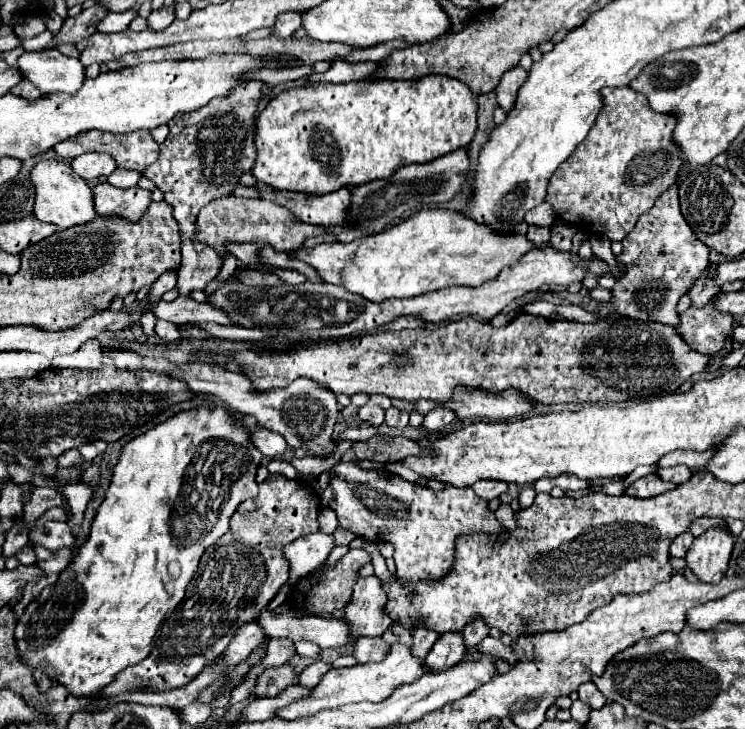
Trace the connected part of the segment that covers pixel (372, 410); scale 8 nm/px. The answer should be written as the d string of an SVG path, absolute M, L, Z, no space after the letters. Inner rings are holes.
M369 402L367 406L363 406L363 408L359 410L361 420L363 420L365 424L373 424L373 426L383 424L383 414L385 414L385 410L381 410L379 406L375 406L373 402Z

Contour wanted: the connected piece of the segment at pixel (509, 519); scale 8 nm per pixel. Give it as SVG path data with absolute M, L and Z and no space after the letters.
M501 504L497 510L495 510L495 518L499 520L499 524L507 530L515 528L515 518L513 518L513 510L509 504Z

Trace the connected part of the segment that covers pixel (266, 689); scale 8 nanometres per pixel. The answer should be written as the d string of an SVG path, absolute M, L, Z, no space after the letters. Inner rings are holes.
M291 664L265 668L259 674L251 690L251 696L253 698L277 698L287 686L293 686L293 684L299 684L299 676Z

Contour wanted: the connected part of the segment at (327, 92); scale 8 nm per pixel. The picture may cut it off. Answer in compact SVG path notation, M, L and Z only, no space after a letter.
M423 76L419 80L357 80L357 82L347 82L347 84L313 84L313 86L303 86L303 88L291 88L275 96L265 110L257 118L257 134L255 134L255 146L257 146L257 160L251 168L251 174L263 182L269 184L275 190L291 190L291 192L305 192L313 196L323 196L329 192L335 192L339 188L353 188L361 186L373 180L389 178L399 170L401 166L407 164L427 164L433 162L449 152L455 152L459 148L465 148L471 144L475 130L477 130L477 98L473 92L467 88L467 84L449 78L449 76Z

